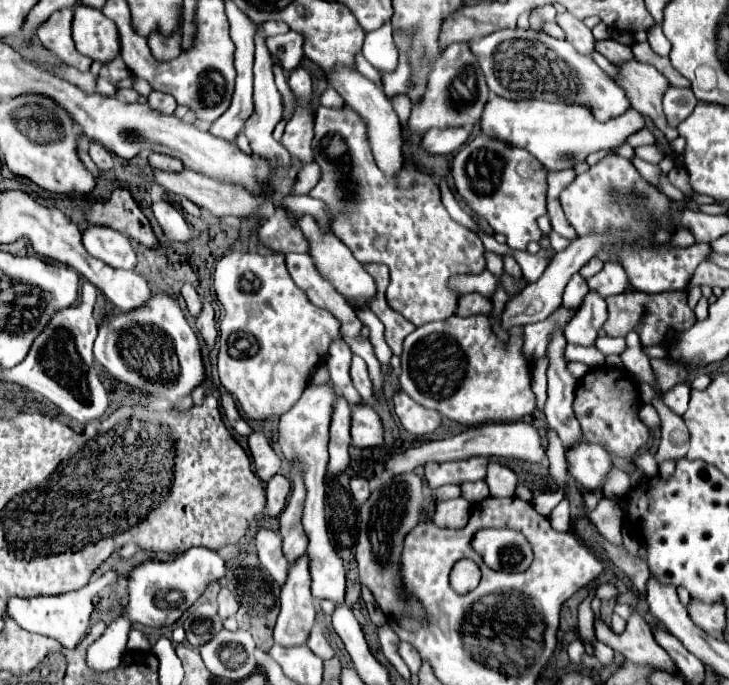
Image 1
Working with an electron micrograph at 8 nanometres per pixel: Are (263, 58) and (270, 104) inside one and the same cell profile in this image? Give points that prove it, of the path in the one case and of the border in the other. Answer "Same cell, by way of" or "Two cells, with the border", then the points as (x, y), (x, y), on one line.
Same cell, by way of (268, 82)

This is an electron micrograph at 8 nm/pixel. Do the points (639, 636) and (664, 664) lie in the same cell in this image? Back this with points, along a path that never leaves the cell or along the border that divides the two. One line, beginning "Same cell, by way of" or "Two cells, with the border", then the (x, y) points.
Same cell, by way of (649, 651)

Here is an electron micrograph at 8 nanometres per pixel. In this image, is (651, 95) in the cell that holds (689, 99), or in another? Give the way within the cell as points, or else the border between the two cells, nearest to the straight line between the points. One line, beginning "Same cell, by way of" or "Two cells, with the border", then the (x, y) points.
Two cells, with the border (670, 86), (667, 89), (665, 96), (662, 98), (662, 106), (663, 113), (665, 113), (668, 126), (670, 128), (676, 128)

